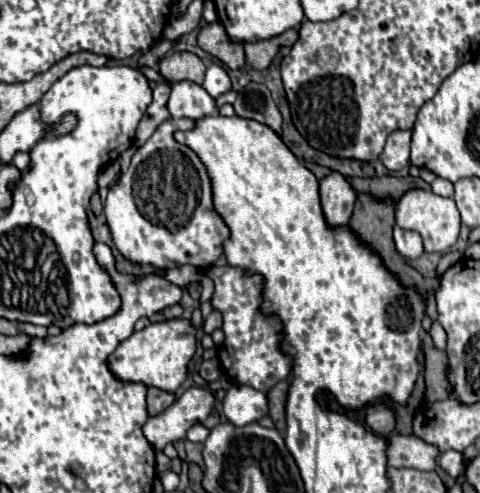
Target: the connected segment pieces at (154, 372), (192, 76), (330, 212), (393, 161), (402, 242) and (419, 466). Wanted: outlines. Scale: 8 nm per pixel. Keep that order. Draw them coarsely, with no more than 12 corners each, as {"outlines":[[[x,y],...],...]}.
{"outlines":[[[166,320],[108,356],[126,382],[176,392],[196,352],[196,328]],[[174,52],[160,60],[160,74],[170,84],[200,84],[204,62],[192,52]],[[340,172],[320,180],[328,224],[348,224],[356,192]],[[412,130],[388,136],[380,160],[388,170],[408,166]],[[394,226],[396,250],[406,260],[424,252],[414,230]],[[388,434],[388,466],[436,470],[440,450],[416,434]]]}

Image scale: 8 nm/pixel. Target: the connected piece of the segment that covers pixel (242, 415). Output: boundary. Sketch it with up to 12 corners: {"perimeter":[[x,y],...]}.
{"perimeter":[[234,384],[224,414],[246,426],[268,414],[266,394]]}

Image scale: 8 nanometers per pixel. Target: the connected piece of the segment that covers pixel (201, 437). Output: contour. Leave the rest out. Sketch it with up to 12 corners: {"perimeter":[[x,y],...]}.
{"perimeter":[[196,424],[188,430],[190,442],[204,442],[210,434],[206,426]]}

